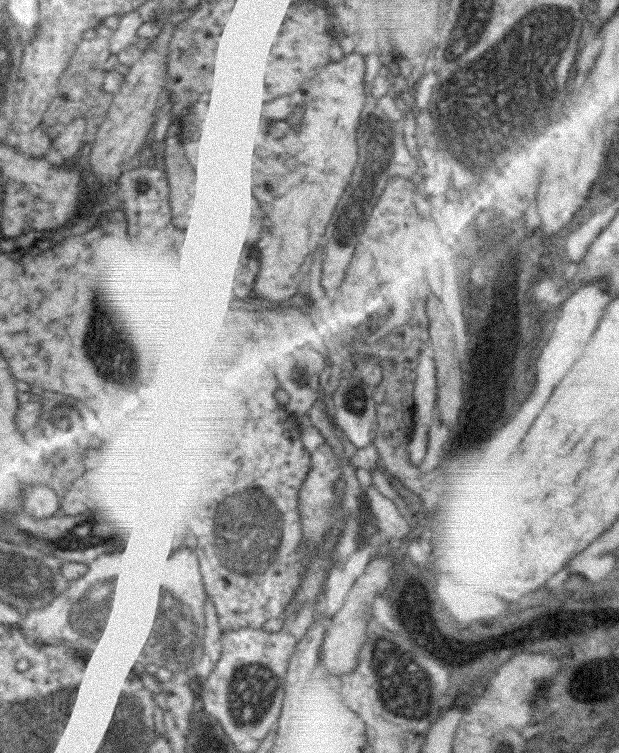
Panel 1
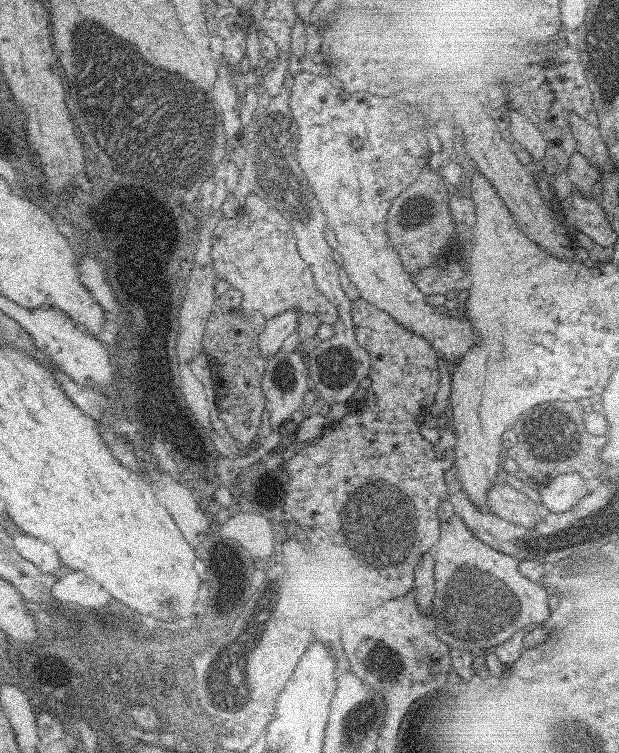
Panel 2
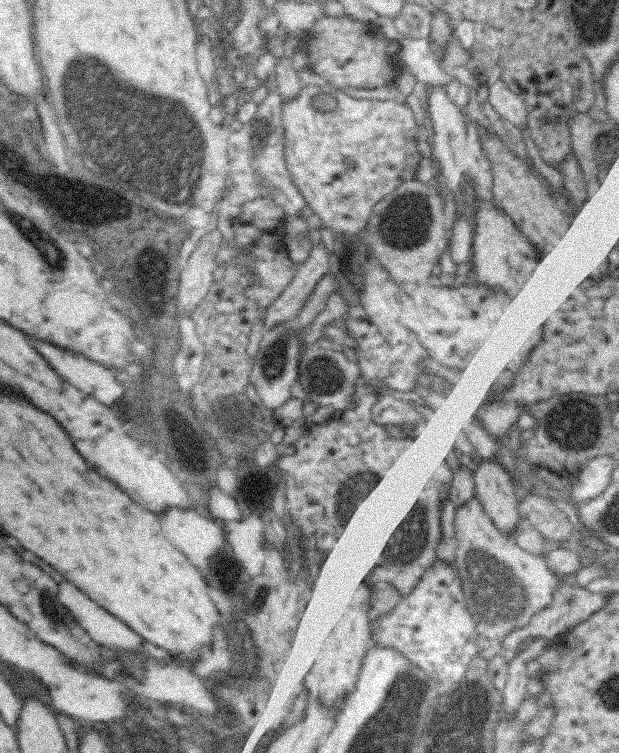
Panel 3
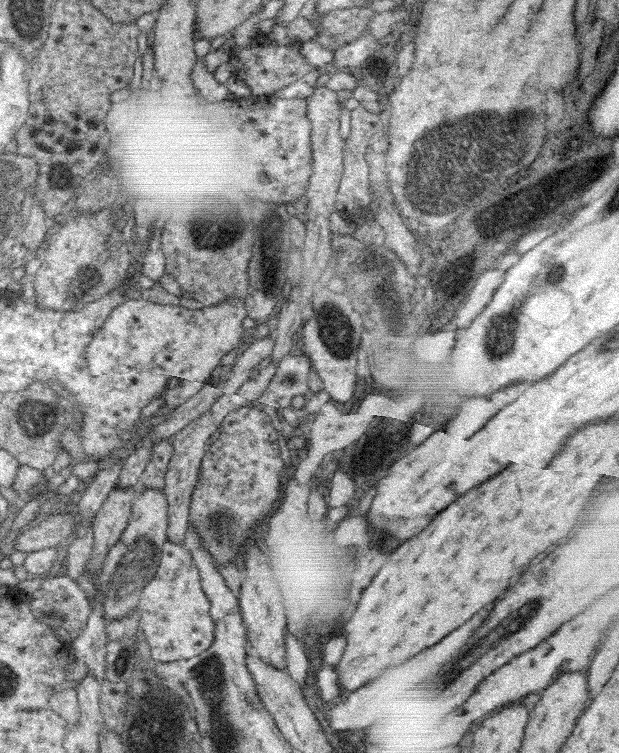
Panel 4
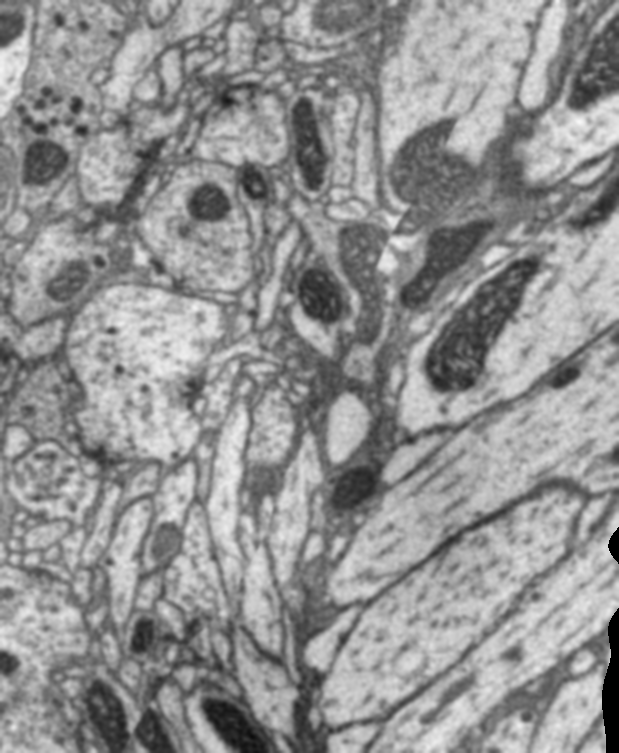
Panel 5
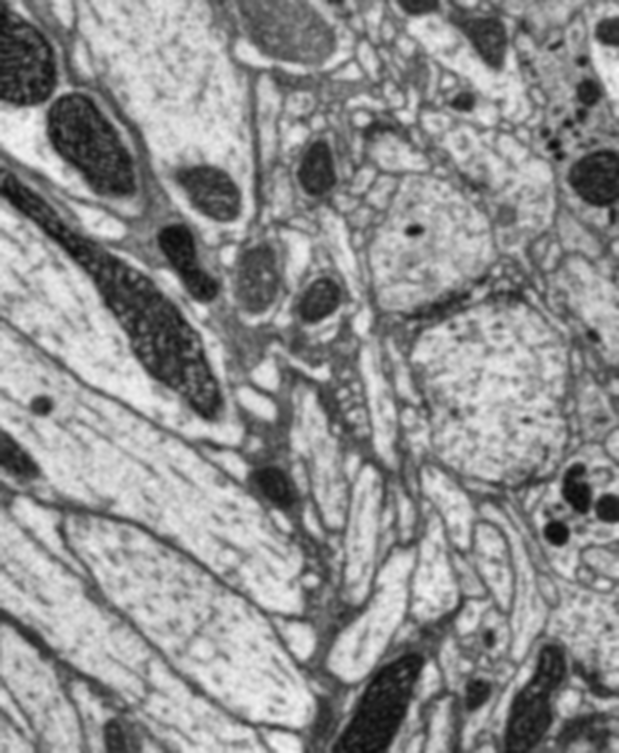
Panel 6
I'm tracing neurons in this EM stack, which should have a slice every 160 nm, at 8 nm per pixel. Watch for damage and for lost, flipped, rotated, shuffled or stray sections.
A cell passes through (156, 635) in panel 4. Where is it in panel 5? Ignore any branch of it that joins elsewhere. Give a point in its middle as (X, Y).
(192, 580)

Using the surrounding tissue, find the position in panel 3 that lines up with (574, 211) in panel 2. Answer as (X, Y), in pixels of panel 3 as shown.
(559, 188)

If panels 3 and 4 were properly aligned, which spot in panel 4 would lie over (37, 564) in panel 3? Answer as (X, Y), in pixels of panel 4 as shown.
(552, 554)

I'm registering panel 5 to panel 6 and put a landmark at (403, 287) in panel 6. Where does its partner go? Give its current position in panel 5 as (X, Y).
(224, 272)

